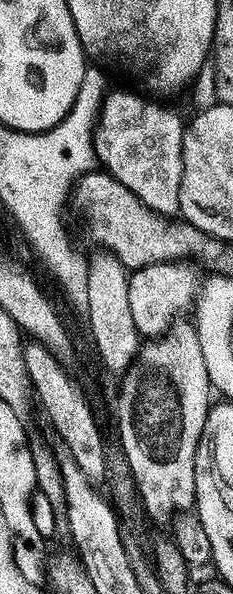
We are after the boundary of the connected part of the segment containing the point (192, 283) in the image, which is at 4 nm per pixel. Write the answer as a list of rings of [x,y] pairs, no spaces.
[[[186,261],[174,263],[157,263],[151,266],[136,268],[128,277],[128,302],[136,330],[141,336],[156,338],[169,331],[170,325],[176,323],[188,309],[192,309],[199,291],[199,279],[195,272],[196,267]]]

